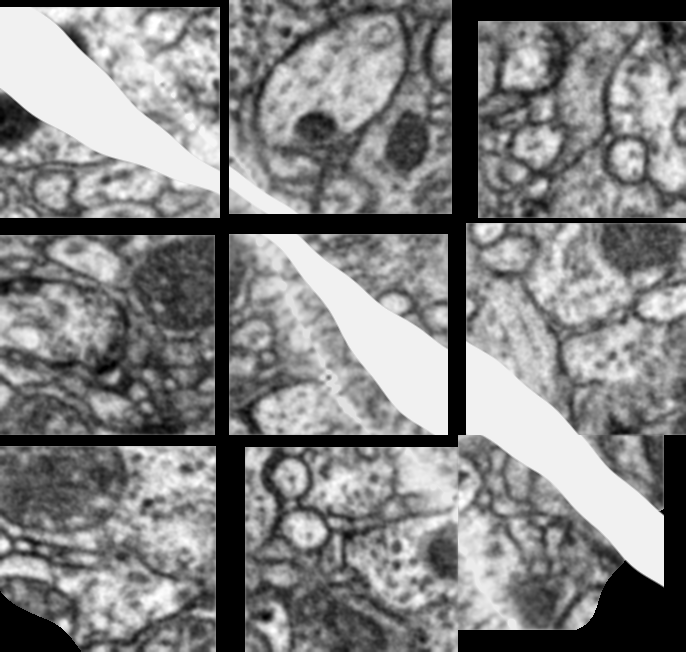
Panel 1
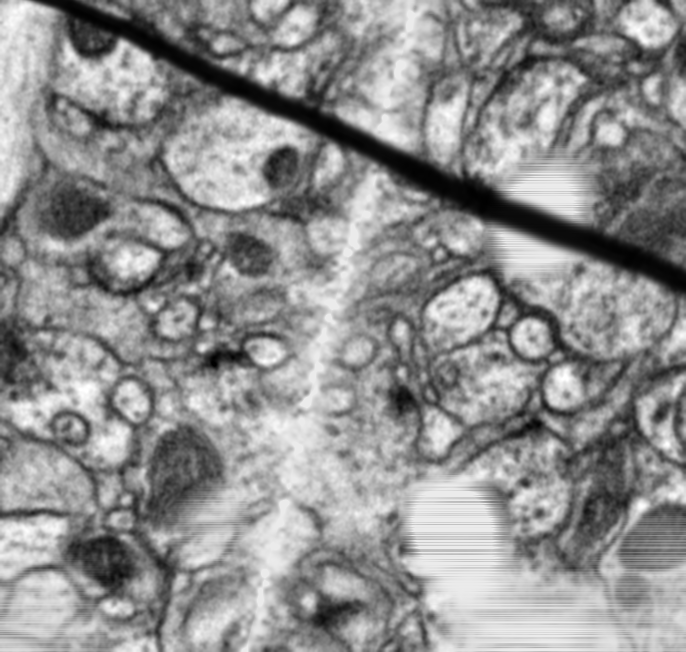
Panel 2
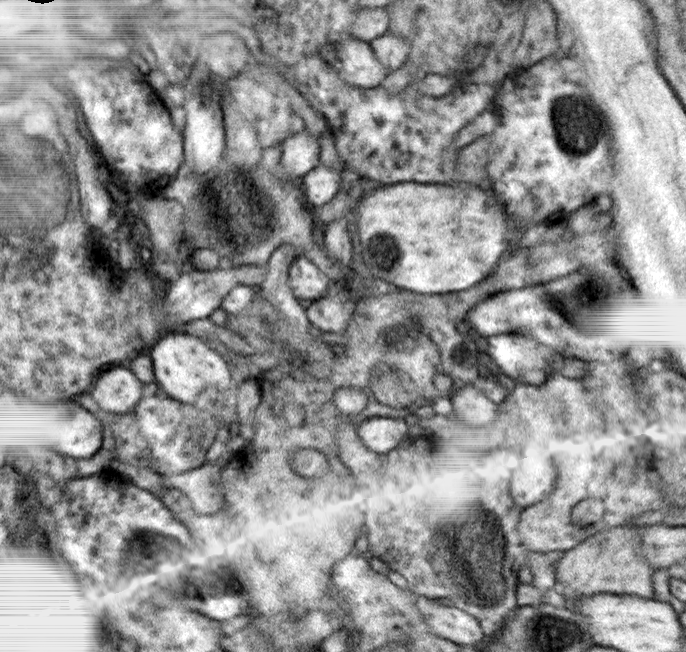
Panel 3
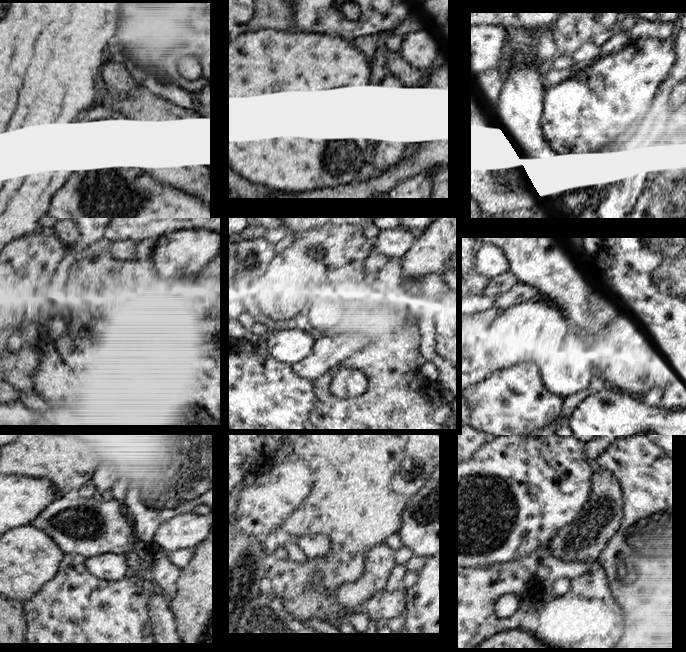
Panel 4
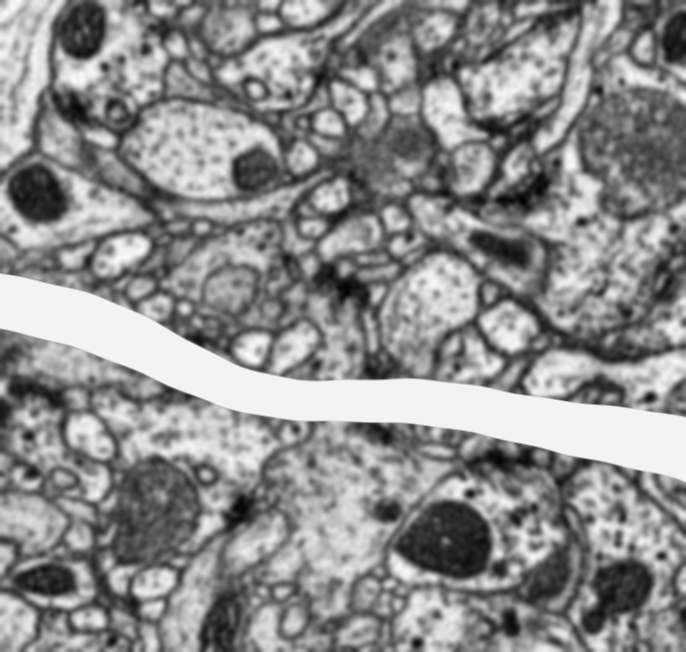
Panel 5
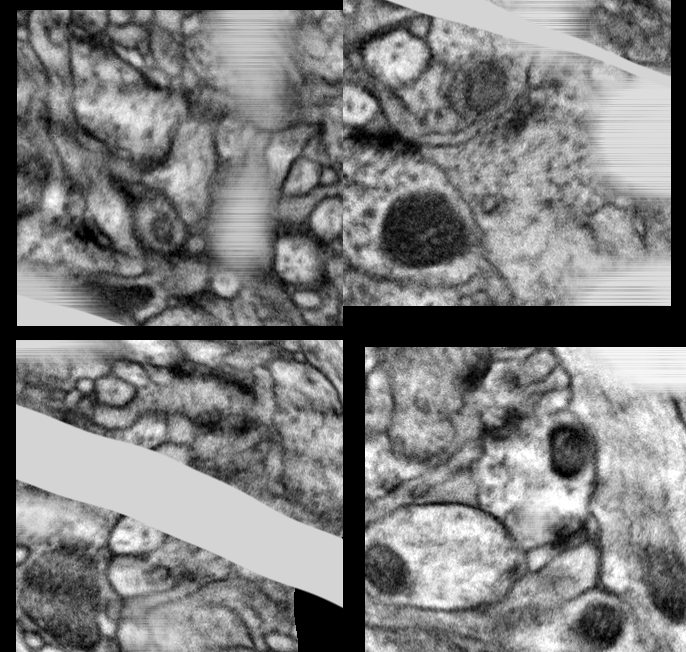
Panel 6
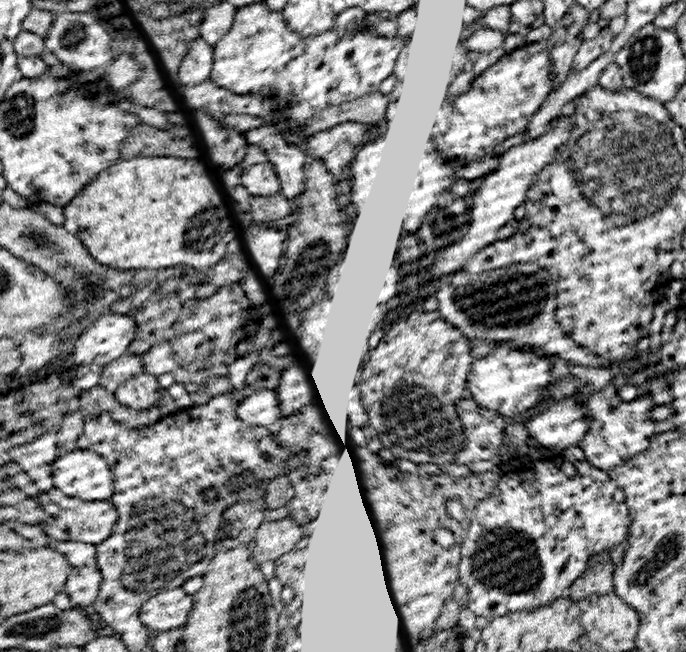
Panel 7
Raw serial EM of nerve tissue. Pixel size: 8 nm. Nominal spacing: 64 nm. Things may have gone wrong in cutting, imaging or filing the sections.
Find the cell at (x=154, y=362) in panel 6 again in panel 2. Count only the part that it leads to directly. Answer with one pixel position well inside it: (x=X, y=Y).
(x=124, y=265)

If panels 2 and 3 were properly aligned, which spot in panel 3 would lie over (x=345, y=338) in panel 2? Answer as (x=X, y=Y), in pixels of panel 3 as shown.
(x=299, y=399)

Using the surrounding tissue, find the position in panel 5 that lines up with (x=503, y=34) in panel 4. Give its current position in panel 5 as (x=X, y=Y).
(x=419, y=30)

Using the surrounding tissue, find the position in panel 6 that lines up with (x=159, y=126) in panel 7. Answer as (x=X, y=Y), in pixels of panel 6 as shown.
(x=441, y=474)

